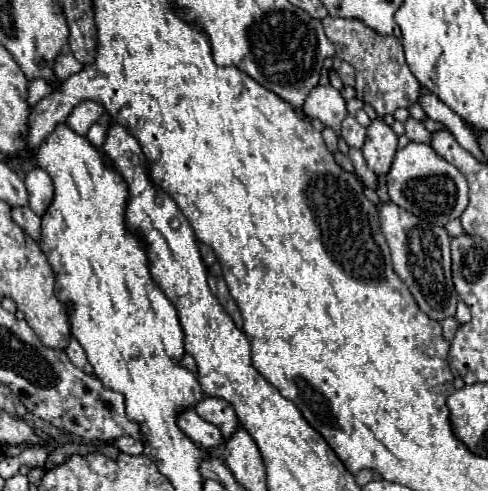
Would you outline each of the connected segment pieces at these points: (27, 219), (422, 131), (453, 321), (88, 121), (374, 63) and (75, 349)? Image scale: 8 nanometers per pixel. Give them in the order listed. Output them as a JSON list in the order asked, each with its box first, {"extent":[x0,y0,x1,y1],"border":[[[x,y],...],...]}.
[{"extent":[13,206,41,242],"border":[[[21,206],[21,208],[13,208],[13,220],[23,228],[23,232],[31,238],[31,240],[35,240],[35,242],[39,242],[39,238],[41,238],[41,218],[29,208],[29,206]]]},{"extent":[405,118,431,142],"border":[[[409,118],[407,122],[405,122],[405,134],[407,134],[407,138],[409,140],[413,140],[413,142],[429,142],[431,140],[431,134],[429,134],[429,130],[421,124],[421,122],[417,122],[417,120],[413,120],[413,118]]]},{"extent":[441,318,459,340],"border":[[[445,318],[443,322],[441,322],[441,326],[443,326],[443,338],[445,340],[453,340],[453,336],[455,336],[455,332],[457,332],[457,328],[459,328],[459,322],[457,322],[457,318]]]},{"extent":[67,100,105,134],"border":[[[85,100],[73,108],[73,112],[67,118],[67,124],[77,132],[77,134],[87,134],[89,126],[99,120],[99,116],[105,112],[105,106],[93,100]]]},{"extent":[323,16,419,116],"border":[[[333,16],[323,18],[323,28],[327,38],[335,44],[337,56],[355,68],[357,98],[371,104],[379,116],[393,114],[397,108],[407,108],[409,104],[417,102],[419,82],[405,64],[403,46],[397,38],[379,36],[359,20],[333,18]]]},{"extent":[65,336,93,374],"border":[[[71,336],[71,340],[69,340],[69,346],[65,348],[65,352],[67,352],[69,360],[71,360],[75,366],[79,366],[81,370],[85,370],[87,374],[93,374],[93,368],[91,368],[91,364],[89,364],[87,356],[85,356],[85,350],[81,348],[81,344],[79,344],[73,336]]]}]

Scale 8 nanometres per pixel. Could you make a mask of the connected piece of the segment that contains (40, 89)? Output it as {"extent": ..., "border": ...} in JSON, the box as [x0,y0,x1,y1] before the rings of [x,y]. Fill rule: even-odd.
{"extent":[27,79,53,106],"border":[[[43,79],[33,80],[30,82],[30,85],[32,86],[29,87],[27,98],[30,106],[34,106],[39,100],[53,92],[52,86]]]}

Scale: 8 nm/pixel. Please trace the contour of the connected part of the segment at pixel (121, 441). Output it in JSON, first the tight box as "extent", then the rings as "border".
{"extent":[115,436,143,456],"border":[[[121,436],[121,438],[115,440],[115,444],[117,444],[117,448],[119,448],[121,452],[125,452],[125,454],[137,456],[137,454],[143,452],[143,444],[137,442],[137,440],[133,440],[131,436]]]}

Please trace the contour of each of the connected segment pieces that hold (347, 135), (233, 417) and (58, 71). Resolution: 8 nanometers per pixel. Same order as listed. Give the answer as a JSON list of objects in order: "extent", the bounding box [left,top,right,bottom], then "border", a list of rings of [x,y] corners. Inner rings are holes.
[{"extent":[341,114,365,148],"border":[[[347,114],[341,124],[341,136],[349,146],[361,148],[365,142],[365,128],[351,114]]]},{"extent":[195,396,239,440],"border":[[[213,396],[203,398],[195,406],[195,412],[203,420],[215,424],[221,430],[223,440],[229,440],[233,436],[233,432],[237,432],[237,428],[239,428],[239,420],[237,420],[237,414],[235,414],[233,406],[225,400],[221,400],[221,398],[213,398]]]},{"extent":[55,52,83,80],"border":[[[67,52],[67,54],[61,54],[57,60],[55,60],[55,76],[59,78],[59,80],[65,80],[65,78],[69,78],[71,74],[77,74],[77,72],[81,72],[83,70],[83,66]]]}]

